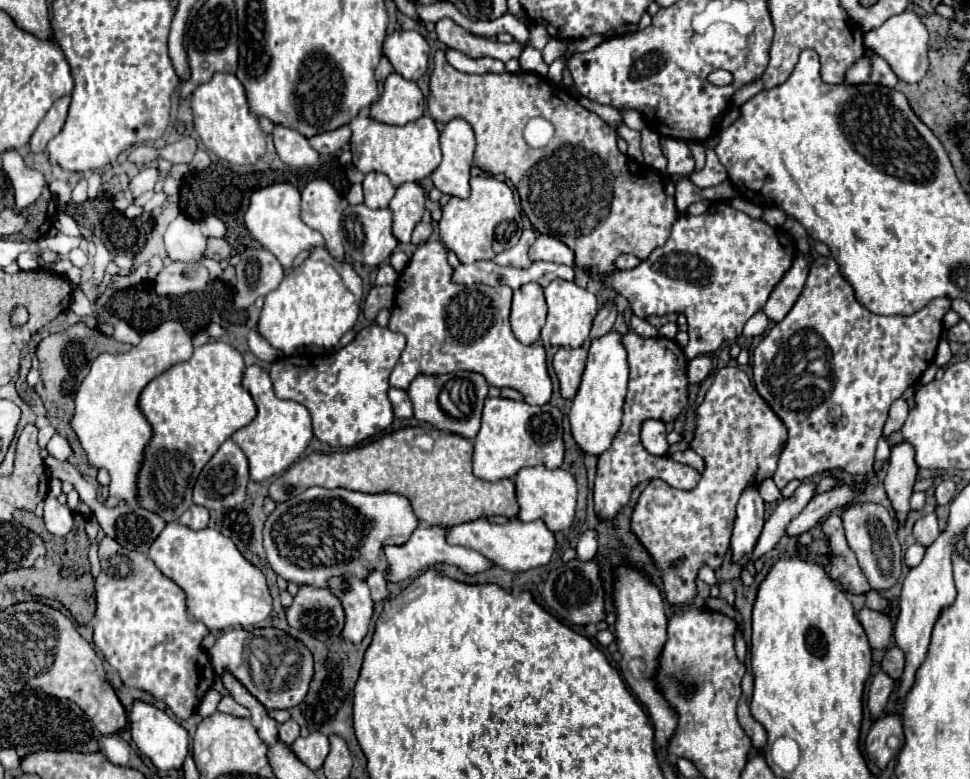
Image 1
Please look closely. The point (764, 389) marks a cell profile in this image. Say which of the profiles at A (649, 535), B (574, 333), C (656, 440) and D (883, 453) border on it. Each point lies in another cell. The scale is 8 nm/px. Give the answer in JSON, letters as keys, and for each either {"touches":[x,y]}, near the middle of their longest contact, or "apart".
{"A":{"touches":[778,417]},"B":"apart","C":"apart","D":{"touches":[875,452]}}

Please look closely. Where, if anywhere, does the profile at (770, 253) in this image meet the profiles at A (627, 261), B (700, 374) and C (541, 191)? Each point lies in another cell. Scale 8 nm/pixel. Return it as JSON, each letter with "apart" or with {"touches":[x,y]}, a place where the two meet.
{"A":{"touches":[629,269]},"B":{"touches":[698,355]},"C":{"touches":[666,240]}}

